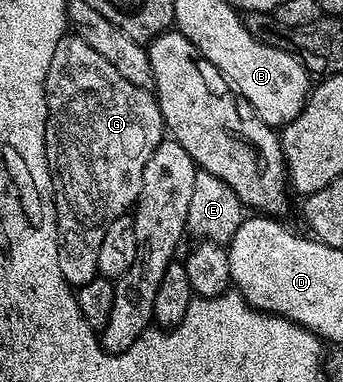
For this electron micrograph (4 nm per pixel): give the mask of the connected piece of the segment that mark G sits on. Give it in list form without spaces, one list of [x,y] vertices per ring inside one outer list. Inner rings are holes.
[[[65,35],[58,47],[54,47],[54,59],[50,59],[44,93],[48,97],[44,145],[48,148],[48,167],[52,171],[56,202],[58,267],[62,267],[68,285],[79,287],[98,275],[98,247],[102,247],[106,227],[133,208],[140,193],[144,164],[165,132],[164,120],[155,96],[148,89],[139,89],[130,83],[130,79],[122,79],[115,67],[94,51],[94,47],[75,35]]]

